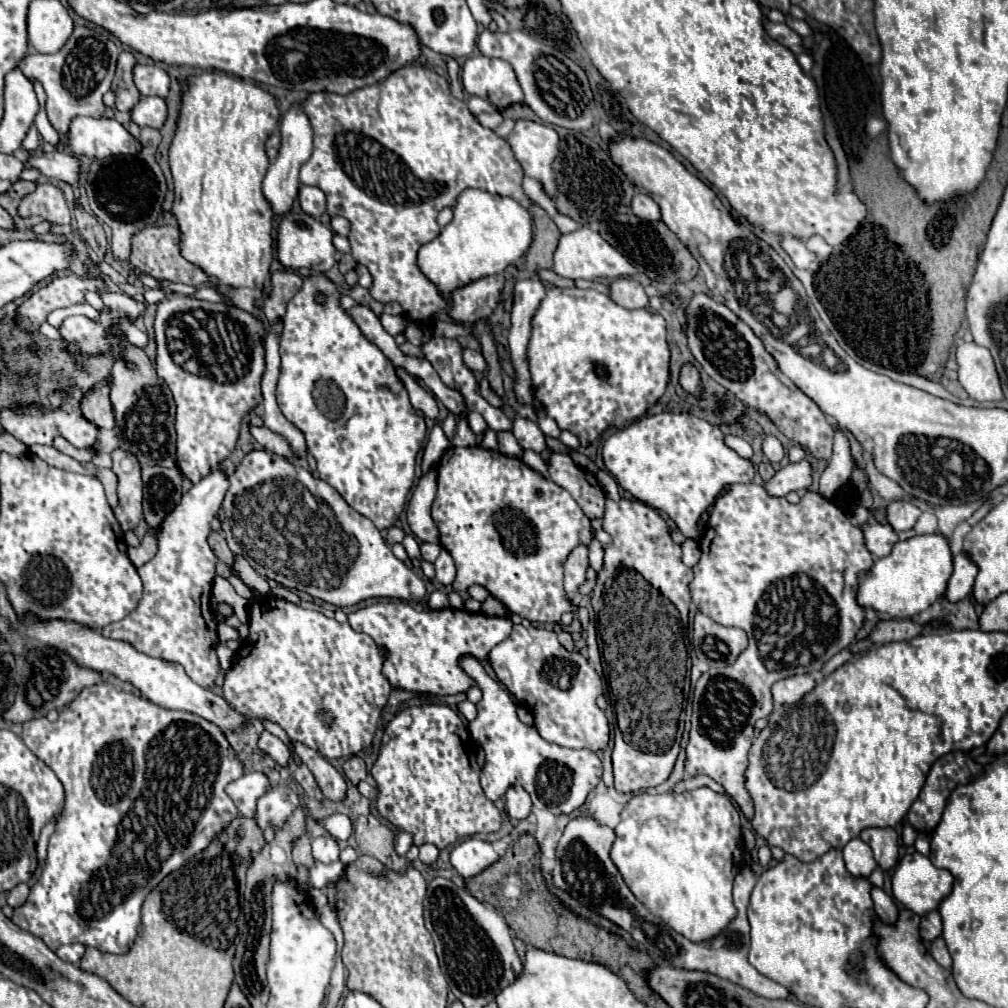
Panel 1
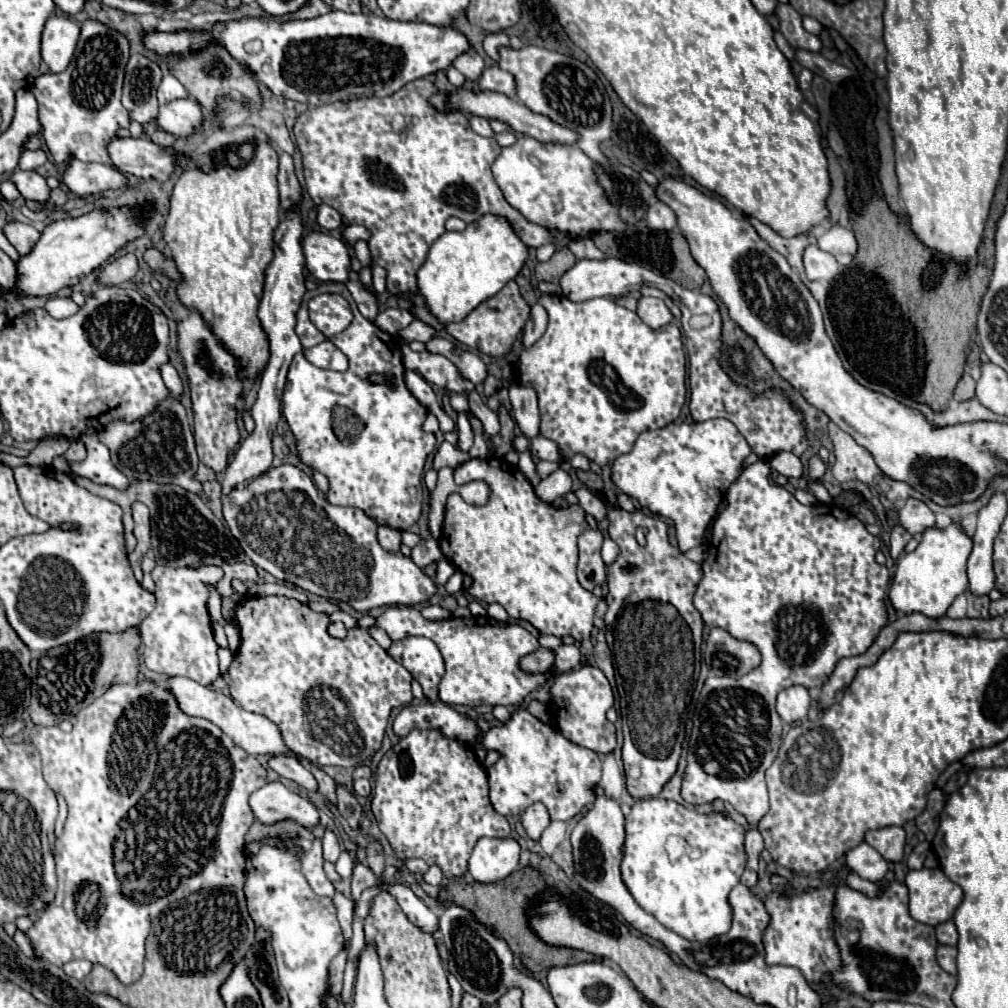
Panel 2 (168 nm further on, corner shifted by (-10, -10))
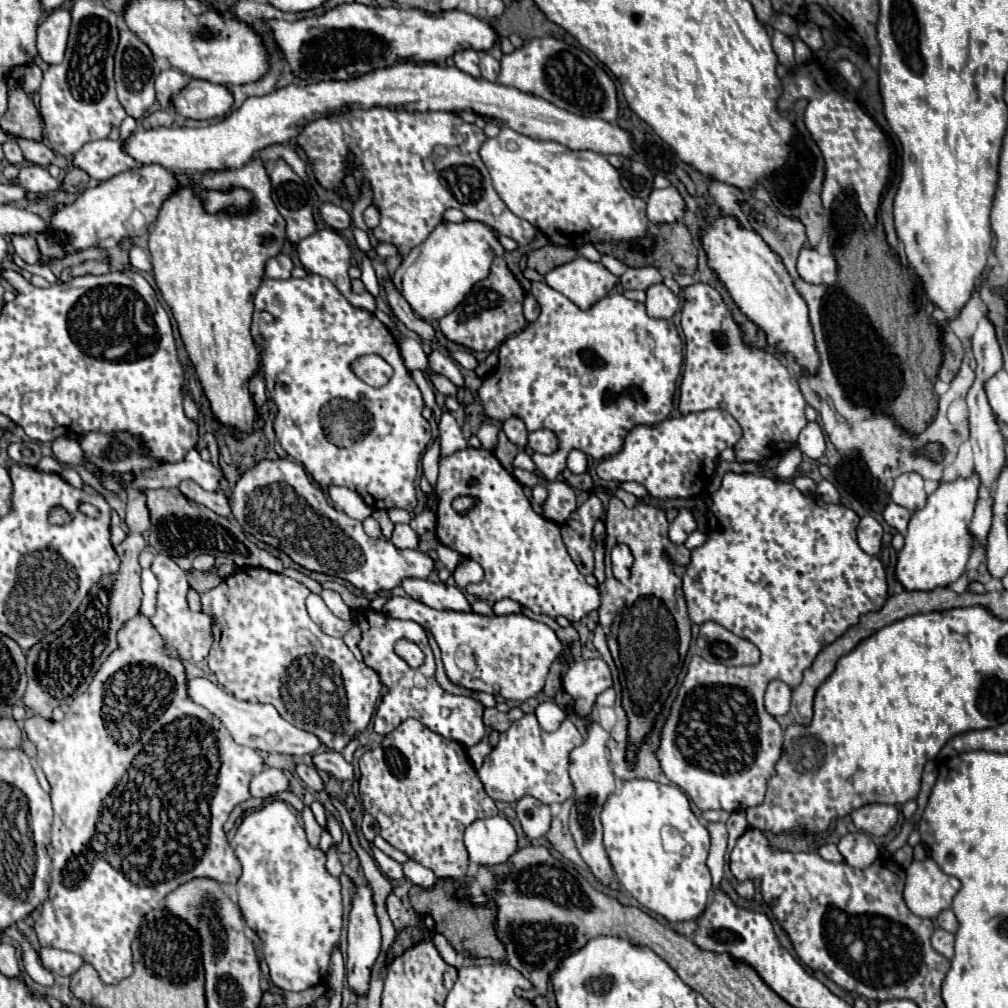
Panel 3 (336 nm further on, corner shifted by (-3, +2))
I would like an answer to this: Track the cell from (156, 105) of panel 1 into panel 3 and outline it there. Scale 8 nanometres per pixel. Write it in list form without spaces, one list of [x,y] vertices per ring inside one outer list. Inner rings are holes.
[[[189,79],[187,87],[173,99],[175,113],[187,119],[221,117],[233,107],[233,95],[225,85]]]

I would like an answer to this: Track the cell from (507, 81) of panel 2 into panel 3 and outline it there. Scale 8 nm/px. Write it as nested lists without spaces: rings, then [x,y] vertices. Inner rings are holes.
[[[479,53],[481,55],[481,77],[487,79],[487,81],[497,81],[497,75],[499,75],[499,61],[489,55],[489,53]]]

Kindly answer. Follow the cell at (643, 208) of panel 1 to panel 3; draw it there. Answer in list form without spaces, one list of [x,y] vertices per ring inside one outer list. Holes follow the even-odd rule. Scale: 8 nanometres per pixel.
[[[675,187],[653,189],[647,199],[647,217],[651,223],[675,223],[685,215],[685,201]]]

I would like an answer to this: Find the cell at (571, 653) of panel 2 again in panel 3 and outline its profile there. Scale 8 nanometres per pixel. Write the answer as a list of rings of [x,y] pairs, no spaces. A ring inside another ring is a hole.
[[[391,597],[389,603],[385,603],[383,611],[395,619],[411,619],[423,627],[427,627],[443,657],[443,665],[447,671],[447,677],[461,687],[467,687],[471,691],[487,691],[503,699],[511,701],[527,701],[543,691],[547,671],[551,663],[557,659],[561,651],[561,641],[557,639],[555,631],[547,627],[545,623],[533,621],[527,615],[479,615],[479,613],[459,613],[459,611],[437,611],[433,607],[427,607],[411,597]]]

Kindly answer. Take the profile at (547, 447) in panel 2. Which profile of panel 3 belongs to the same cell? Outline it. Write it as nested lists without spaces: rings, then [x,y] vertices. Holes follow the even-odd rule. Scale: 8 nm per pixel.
[[[539,429],[529,435],[529,447],[537,453],[553,453],[559,449],[559,441],[549,429]]]

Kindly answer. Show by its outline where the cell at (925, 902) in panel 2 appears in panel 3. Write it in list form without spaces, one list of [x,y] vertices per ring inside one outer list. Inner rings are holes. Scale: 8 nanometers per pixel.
[[[933,859],[913,861],[907,869],[907,883],[905,883],[905,903],[907,907],[919,915],[935,919],[941,911],[951,907],[955,893],[959,891],[961,883],[945,875]]]

